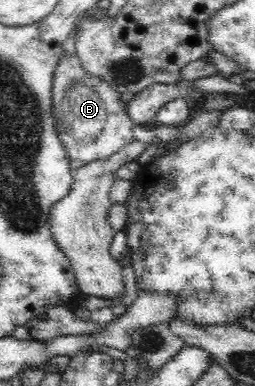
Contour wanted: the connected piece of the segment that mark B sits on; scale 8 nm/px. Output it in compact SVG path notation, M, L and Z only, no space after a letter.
M65 53L62 55L53 77L53 117L57 120L57 133L65 145L70 160L79 161L82 164L107 160L107 157L118 153L124 145L134 139L132 129L136 124L127 117L123 107L126 103L120 100L119 94L102 80L88 76L83 71L77 55L66 55Z

